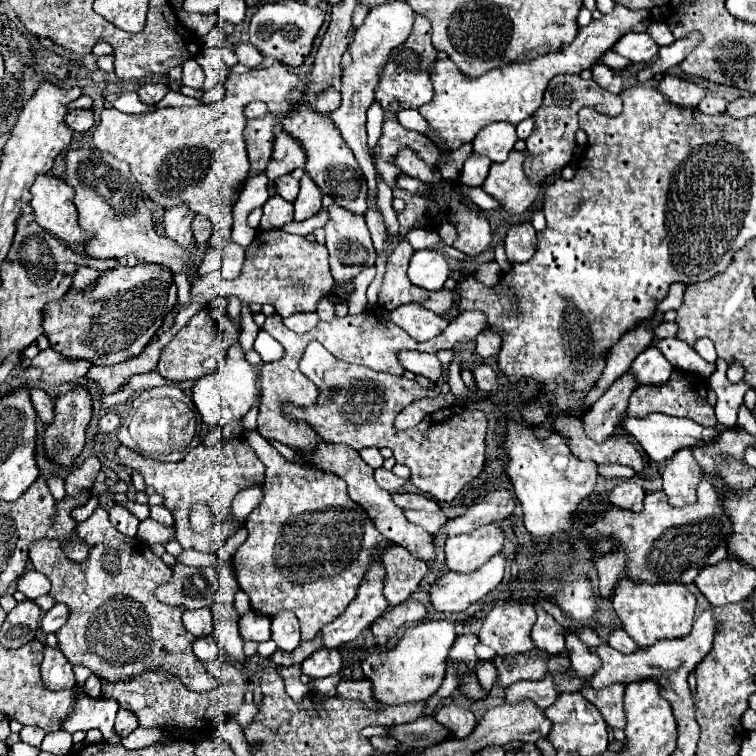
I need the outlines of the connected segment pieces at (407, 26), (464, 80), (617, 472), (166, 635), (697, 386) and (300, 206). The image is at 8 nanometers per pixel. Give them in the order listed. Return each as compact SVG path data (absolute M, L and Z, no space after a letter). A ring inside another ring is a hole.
M408 2L382 4L368 12L364 24L360 28L356 28L352 42L348 46L352 62L342 72L342 104L338 110L328 114L330 120L336 122L336 128L340 130L344 142L354 152L354 156L368 180L370 194L376 192L376 176L374 176L374 166L370 160L368 144L366 144L366 110L374 102L374 84L378 84L378 72L386 64L390 52L408 38L412 24L414 24L414 10L408 6Z
M616 4L614 10L598 20L592 20L588 26L580 28L578 36L562 50L558 52L546 52L532 60L524 62L510 62L502 68L490 70L480 78L468 78L458 70L458 66L452 60L438 60L432 70L432 86L434 86L434 98L430 104L424 104L420 108L420 114L430 124L432 134L430 138L446 146L450 150L460 148L464 142L472 142L474 136L492 122L510 122L518 124L530 116L542 106L542 96L548 86L548 82L558 74L580 74L582 70L592 68L604 56L624 34L628 32L646 32L650 24L650 12L648 10L632 10L622 4Z
M599 464L598 475L607 479L624 478L630 479L638 474L630 467L618 464Z
M98 506L96 512L84 520L78 522L78 534L88 540L90 544L90 556L82 564L74 564L72 560L66 560L64 552L60 550L60 544L54 540L40 540L38 544L30 546L30 560L36 566L38 572L46 574L52 582L50 596L54 596L56 602L62 602L70 608L70 622L64 624L56 632L58 648L66 656L70 664L82 664L92 670L102 680L108 682L126 682L134 676L140 676L144 672L166 672L170 676L180 678L180 682L192 690L192 692L210 692L218 686L218 681L206 672L206 666L196 658L192 644L196 642L196 636L190 634L182 624L184 608L170 606L160 600L156 600L154 590L160 584L166 584L170 580L172 568L162 562L162 558L154 556L148 544L142 544L136 538L122 536L108 520L108 512Z
M674 370L674 376L670 380L670 384L662 384L658 388L654 386L646 386L646 388L636 388L630 396L630 404L628 404L628 414L630 416L648 416L654 412L662 412L668 416L682 416L682 418L690 418L700 426L716 426L716 416L714 416L714 408L706 402L706 380L694 374L684 374L682 370Z
M306 174L302 176L300 180L300 194L294 202L294 220L300 222L300 220L306 220L310 216L314 216L320 208L322 208L322 190L318 188L318 184Z

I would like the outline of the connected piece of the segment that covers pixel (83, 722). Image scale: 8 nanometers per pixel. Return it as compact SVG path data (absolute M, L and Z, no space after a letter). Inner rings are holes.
M78 684L74 686L74 690L78 694L78 702L70 712L70 716L64 720L62 728L68 732L76 732L76 730L88 732L96 728L104 734L104 740L108 744L120 744L122 736L114 732L114 716L120 708L118 702L108 698L90 698L84 694L82 688L78 688Z

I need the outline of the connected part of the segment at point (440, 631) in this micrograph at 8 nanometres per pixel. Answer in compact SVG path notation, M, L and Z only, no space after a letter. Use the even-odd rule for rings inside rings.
M428 620L414 628L408 628L400 644L384 656L364 660L362 668L366 678L374 686L376 700L384 704L404 704L404 702L416 702L426 700L432 696L446 674L446 658L456 640L454 624L448 620Z

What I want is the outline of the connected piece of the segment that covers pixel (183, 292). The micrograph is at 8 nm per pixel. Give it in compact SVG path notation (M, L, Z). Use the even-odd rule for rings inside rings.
M174 274L174 280L176 280L176 286L178 286L178 298L180 298L178 304L184 306L184 304L190 302L190 288L192 288L192 284L190 284L188 276L184 276L184 274Z

